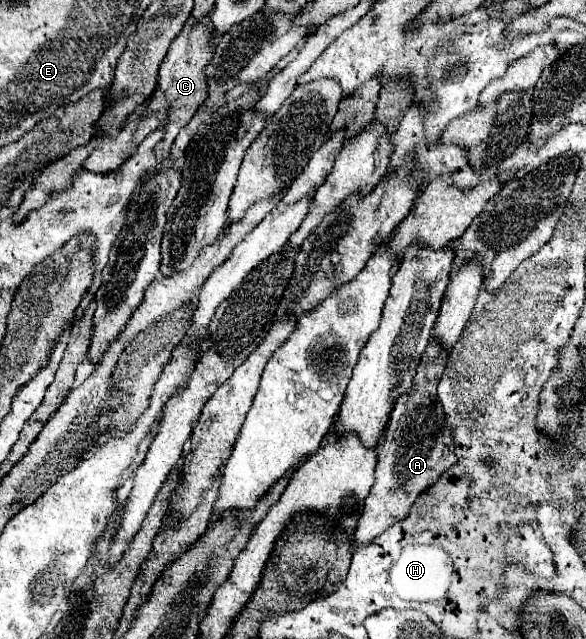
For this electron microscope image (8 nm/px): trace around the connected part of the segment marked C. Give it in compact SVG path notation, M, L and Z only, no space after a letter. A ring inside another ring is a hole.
M190 16L184 24L184 30L172 42L172 46L170 46L170 50L168 50L168 54L166 54L162 66L160 66L158 88L152 94L152 98L148 100L148 110L150 112L164 110L164 108L170 110L168 122L164 126L166 136L156 146L156 154L158 154L160 160L170 158L170 146L172 146L174 138L190 122L190 118L196 114L196 110L206 102L208 82L206 82L204 70L214 56L214 48L216 48L216 30L214 30L214 24L212 24L210 16L206 16L206 18L192 18Z

